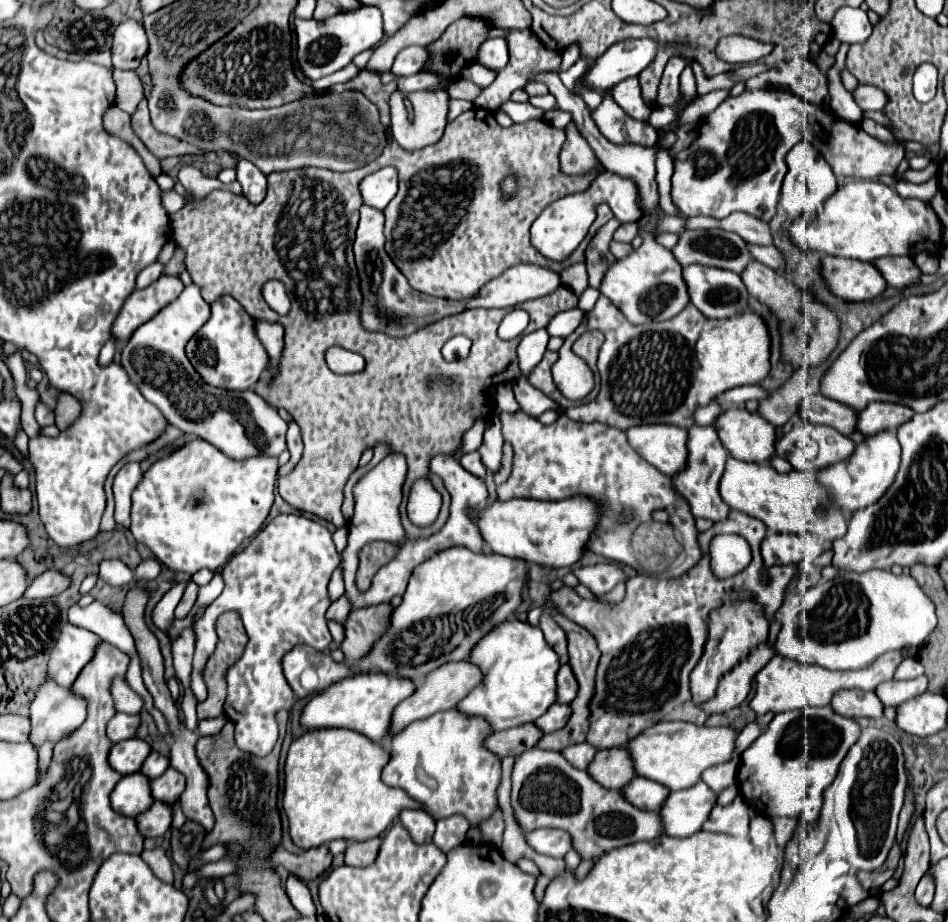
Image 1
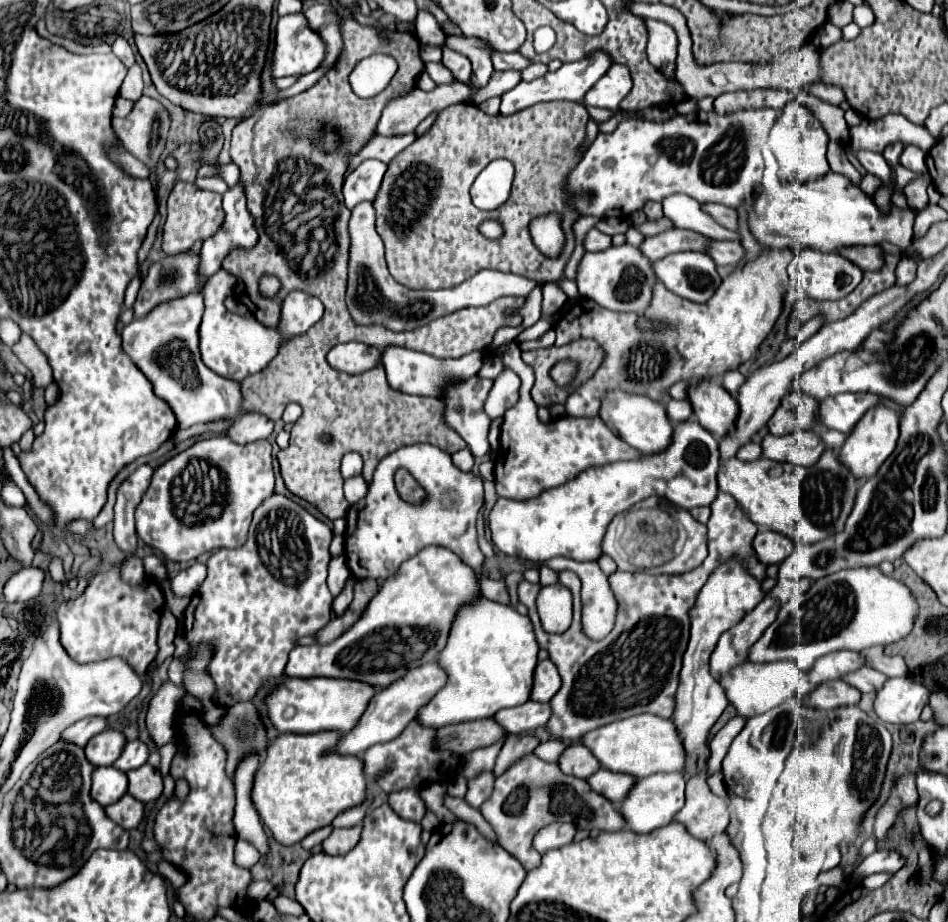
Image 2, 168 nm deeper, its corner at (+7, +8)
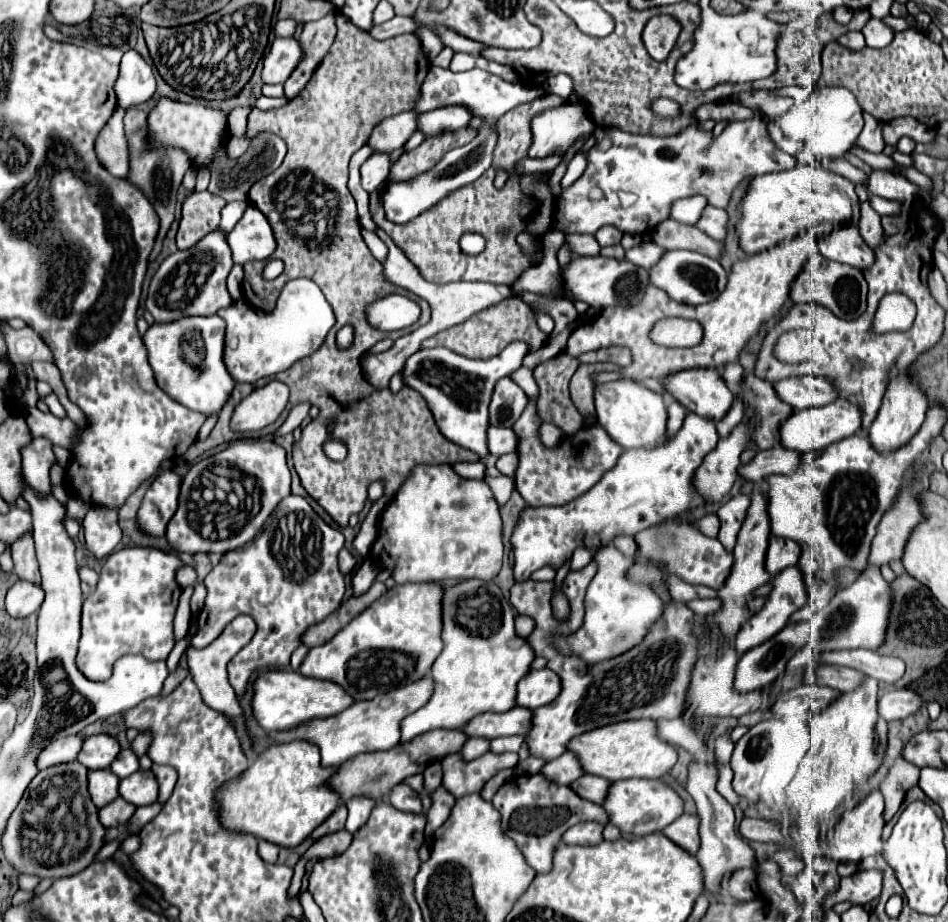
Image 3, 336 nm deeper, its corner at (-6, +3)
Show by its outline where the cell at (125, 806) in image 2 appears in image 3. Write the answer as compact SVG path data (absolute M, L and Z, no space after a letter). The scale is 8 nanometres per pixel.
M115 799L109 805L99 809L99 821L105 827L117 827L117 825L127 823L127 819L133 815L133 811L135 811L135 805L127 805L123 799Z

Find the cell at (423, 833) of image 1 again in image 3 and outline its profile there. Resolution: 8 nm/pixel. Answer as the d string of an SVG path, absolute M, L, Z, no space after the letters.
M405 783L395 785L395 789L391 789L389 801L393 807L397 807L399 811L409 811L409 813L423 813L421 807L421 799L419 795Z

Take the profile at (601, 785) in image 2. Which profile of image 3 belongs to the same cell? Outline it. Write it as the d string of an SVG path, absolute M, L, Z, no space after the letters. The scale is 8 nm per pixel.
M581 775L581 777L575 779L569 787L571 787L579 797L583 797L583 799L587 799L587 801L603 803L609 785L611 785L609 781L599 781L599 777L587 777L587 775Z

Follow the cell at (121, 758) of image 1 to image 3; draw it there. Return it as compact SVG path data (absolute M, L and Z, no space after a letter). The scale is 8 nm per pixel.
M91 735L85 737L77 761L87 769L103 769L111 765L115 753L119 753L117 739L113 739L111 735Z

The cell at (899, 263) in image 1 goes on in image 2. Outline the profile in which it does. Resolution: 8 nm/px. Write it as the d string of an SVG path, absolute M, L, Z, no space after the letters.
M844 248L840 252L842 256L848 256L850 260L854 260L854 264L858 264L862 270L870 270L870 272L876 272L884 266L884 252L882 248Z

